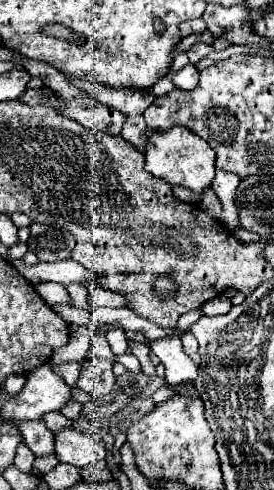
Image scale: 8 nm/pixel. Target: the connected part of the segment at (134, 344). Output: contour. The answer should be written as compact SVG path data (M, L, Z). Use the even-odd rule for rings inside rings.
M128 340L131 353L135 355L142 368L142 373L148 376L155 375L155 366L151 363L149 358L150 348L146 343ZM151 371L151 373L149 373Z

